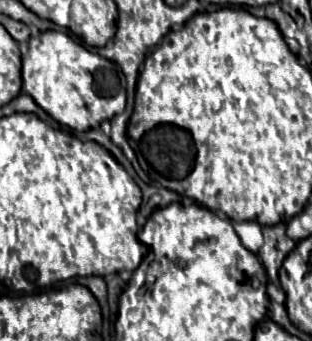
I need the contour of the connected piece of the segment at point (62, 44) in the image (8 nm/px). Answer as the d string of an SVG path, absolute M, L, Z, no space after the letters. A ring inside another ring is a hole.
M45 31L29 39L29 51L23 57L22 90L35 99L35 103L47 111L55 121L67 125L75 131L87 131L101 125L101 121L111 119L125 109L125 91L121 91L121 81L115 63L103 59L97 53L87 51L83 45L75 43L63 31Z

